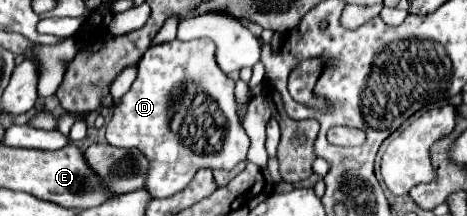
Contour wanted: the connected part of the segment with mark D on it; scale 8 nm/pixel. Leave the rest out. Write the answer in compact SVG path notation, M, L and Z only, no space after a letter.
M195 39L195 41L171 41L171 43L163 43L163 45L157 45L157 47L151 47L147 49L147 53L143 55L141 63L139 63L139 75L135 79L135 83L131 85L131 89L121 97L119 105L115 105L113 109L113 117L111 121L107 123L107 143L113 145L113 147L121 147L121 149L139 149L147 159L149 159L149 173L147 173L147 179L145 179L145 185L143 189L153 197L167 197L167 195L173 195L175 191L181 191L183 187L187 187L187 183L191 181L191 175L195 175L195 171L199 171L201 167L205 169L233 169L237 163L245 161L247 159L247 149L249 149L249 137L245 133L245 129L241 127L239 119L237 119L237 101L235 101L235 81L229 79L227 75L223 75L219 71L219 67L215 67L215 45L209 41L209 39Z

